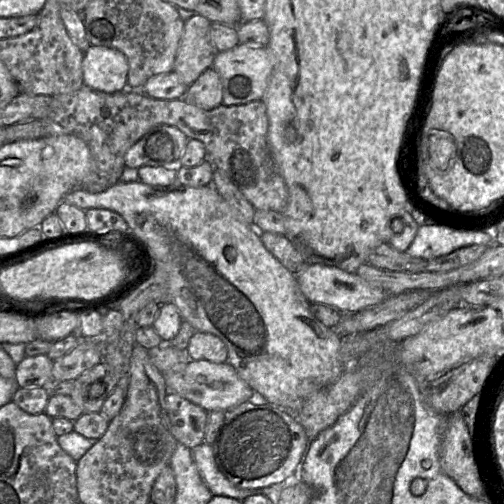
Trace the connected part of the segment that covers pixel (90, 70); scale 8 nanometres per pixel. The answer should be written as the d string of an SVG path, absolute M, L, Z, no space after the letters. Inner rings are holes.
M91 45L82 61L83 82L89 88L113 93L127 89L129 63L117 49Z

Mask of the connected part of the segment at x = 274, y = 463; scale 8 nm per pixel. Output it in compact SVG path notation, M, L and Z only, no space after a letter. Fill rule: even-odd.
M254 398L225 412L224 422L217 432L212 449L218 469L233 485L241 489L257 490L293 480L297 476L309 443L307 434L295 415L262 399Z

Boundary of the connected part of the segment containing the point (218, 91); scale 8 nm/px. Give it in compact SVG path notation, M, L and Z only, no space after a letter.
M212 68L205 70L192 83L183 97L187 102L205 110L222 104L223 85L218 73Z

